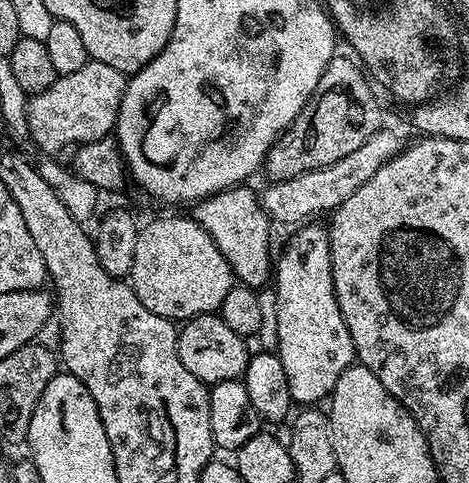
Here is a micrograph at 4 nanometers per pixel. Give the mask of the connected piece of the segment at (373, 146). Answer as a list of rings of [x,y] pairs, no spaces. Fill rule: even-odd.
[[[389,128],[377,130],[375,134],[368,136],[368,140],[364,140],[364,144],[360,144],[360,148],[356,148],[356,152],[348,152],[348,156],[336,160],[336,164],[328,164],[324,168],[316,168],[300,176],[292,176],[292,180],[271,181],[270,187],[264,192],[261,191],[262,206],[266,215],[275,223],[283,222],[284,225],[290,226],[289,228],[309,223],[325,210],[337,210],[344,204],[344,200],[348,200],[348,196],[352,196],[352,192],[356,192],[356,188],[360,188],[360,184],[372,180],[372,176],[380,172],[383,164],[402,153],[403,149],[404,141],[402,142],[396,131]]]

